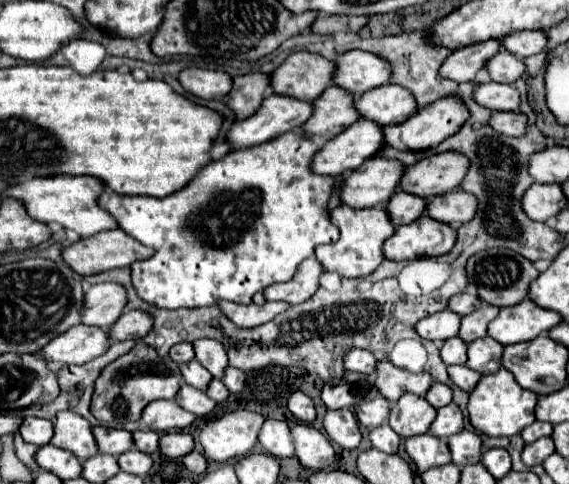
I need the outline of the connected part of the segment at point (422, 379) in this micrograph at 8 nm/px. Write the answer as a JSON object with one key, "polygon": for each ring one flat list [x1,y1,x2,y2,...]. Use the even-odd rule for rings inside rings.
{"polygon":[[390,361,376,365,376,389,384,399,392,403,404,393,424,397,424,391,428,391,430,385,432,377,428,373,410,373,406,369,394,367]]}

